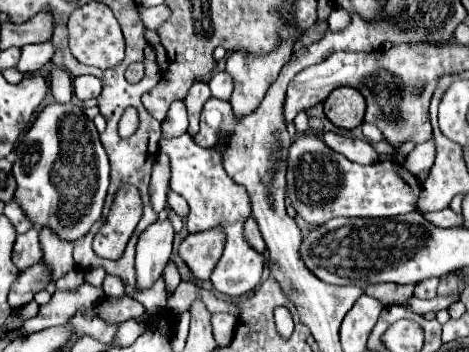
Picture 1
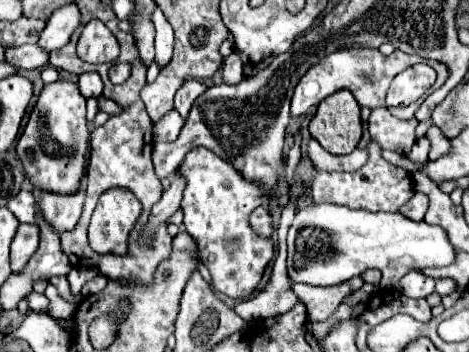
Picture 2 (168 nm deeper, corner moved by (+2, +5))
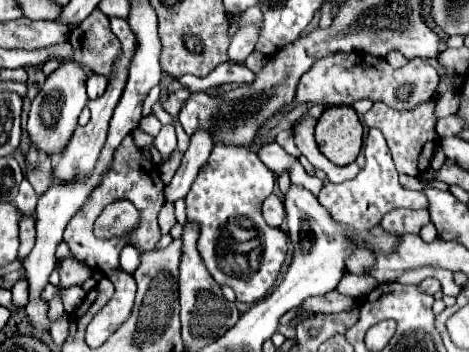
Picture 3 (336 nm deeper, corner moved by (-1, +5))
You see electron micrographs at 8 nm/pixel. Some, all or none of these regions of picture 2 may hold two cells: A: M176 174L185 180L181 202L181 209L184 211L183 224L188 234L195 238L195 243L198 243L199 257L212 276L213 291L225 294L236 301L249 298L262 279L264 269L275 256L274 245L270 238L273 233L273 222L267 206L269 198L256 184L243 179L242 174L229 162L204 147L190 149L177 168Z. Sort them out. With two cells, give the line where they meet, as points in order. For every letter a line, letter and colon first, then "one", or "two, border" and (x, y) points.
A: two, border (266, 204), (258, 205), (249, 214), (248, 222), (249, 227), (258, 235), (269, 237)

